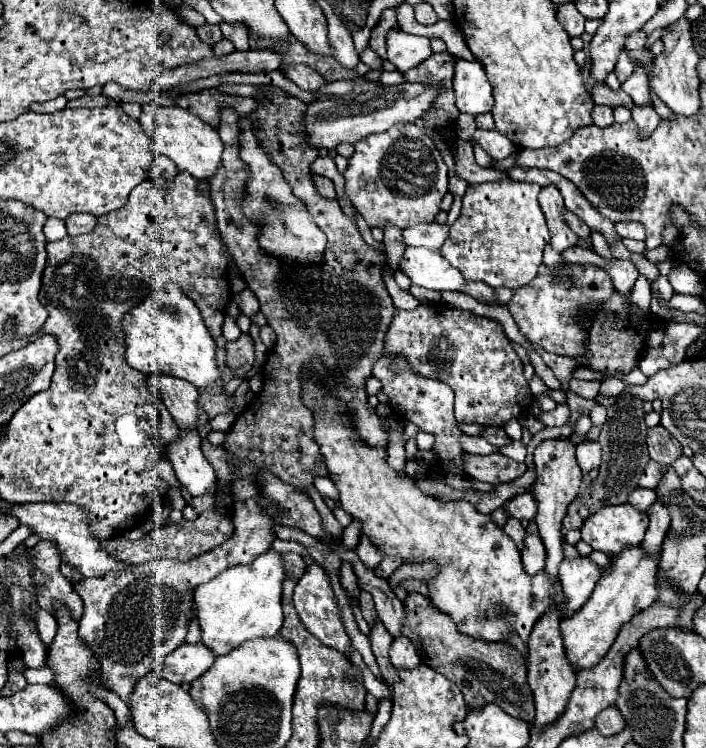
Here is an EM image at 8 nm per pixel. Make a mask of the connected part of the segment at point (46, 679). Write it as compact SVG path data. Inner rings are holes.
M44 666L40 670L26 670L24 676L28 678L28 684L52 684L54 682L54 670L50 666Z

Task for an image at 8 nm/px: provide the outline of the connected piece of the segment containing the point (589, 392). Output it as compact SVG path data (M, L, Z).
M570 380L570 382L568 382L568 388L566 388L566 394L568 394L568 392L574 392L574 394L578 394L578 396L582 396L582 398L596 398L598 388L600 388L600 382Z

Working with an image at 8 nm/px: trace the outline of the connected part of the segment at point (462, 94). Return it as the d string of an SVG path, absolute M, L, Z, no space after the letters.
M456 60L454 92L456 92L456 106L460 112L478 116L490 112L490 108L494 106L492 84L488 82L486 70L476 60L472 62Z

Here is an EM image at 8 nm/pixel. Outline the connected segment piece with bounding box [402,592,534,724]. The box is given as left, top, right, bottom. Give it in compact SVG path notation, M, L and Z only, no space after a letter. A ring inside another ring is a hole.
M408 594L406 602L406 622L402 634L412 640L422 664L444 674L448 680L462 688L468 708L482 708L484 704L498 704L504 712L514 718L534 720L534 700L530 686L526 682L526 660L510 648L506 642L486 642L470 638L458 632L456 624L444 612L438 612L426 596Z

